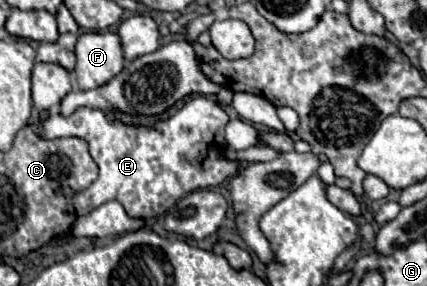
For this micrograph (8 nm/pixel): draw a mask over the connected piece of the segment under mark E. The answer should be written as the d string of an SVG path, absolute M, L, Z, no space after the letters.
M193 96L173 116L169 116L167 120L159 120L153 126L135 126L119 120L109 120L107 114L97 108L79 108L71 116L61 116L57 110L51 110L41 124L41 134L43 136L77 136L89 144L91 158L99 166L99 178L83 192L73 192L71 188L59 188L57 192L73 200L73 206L79 216L91 212L93 208L109 200L117 200L131 218L149 220L149 218L161 218L185 194L199 188L215 188L217 184L237 174L241 162L225 158L225 150L227 150L225 124L227 122L229 122L229 116L217 100L207 96Z

